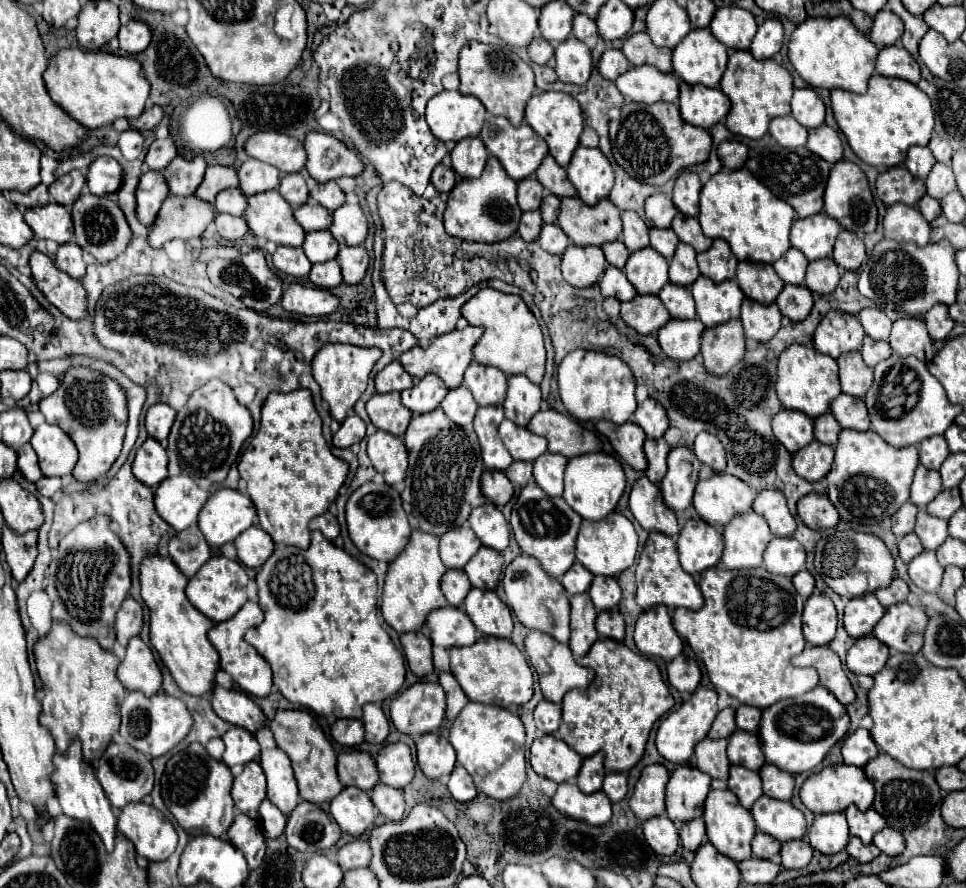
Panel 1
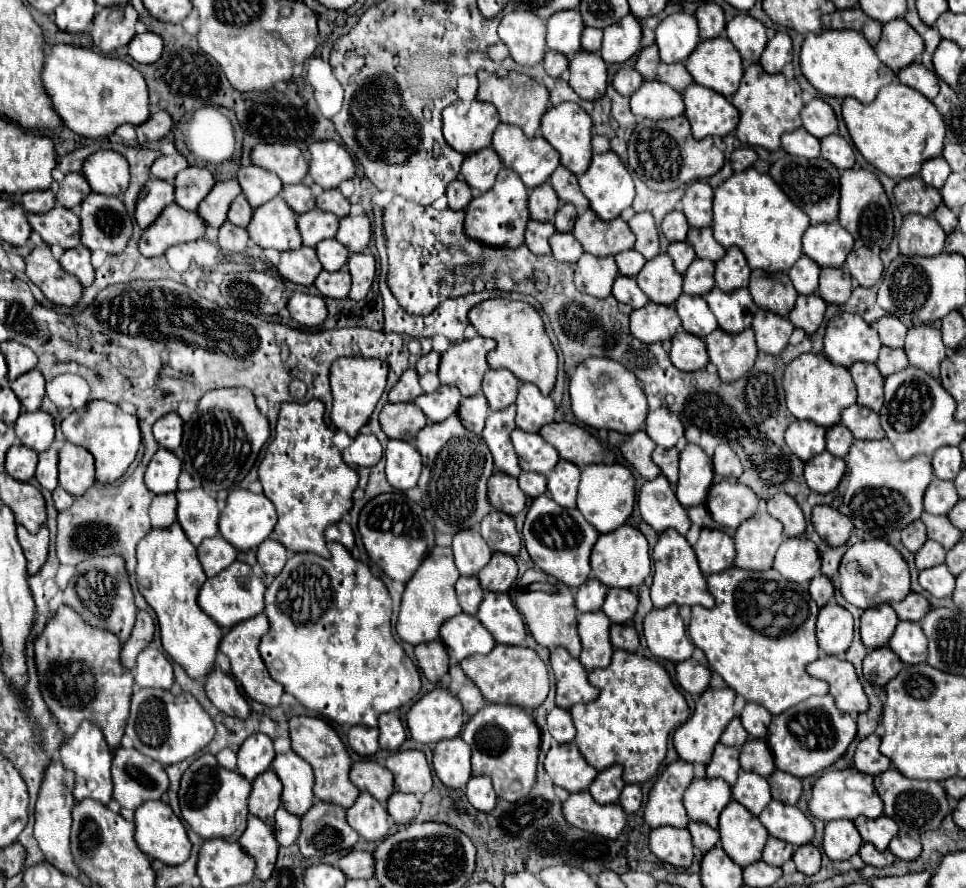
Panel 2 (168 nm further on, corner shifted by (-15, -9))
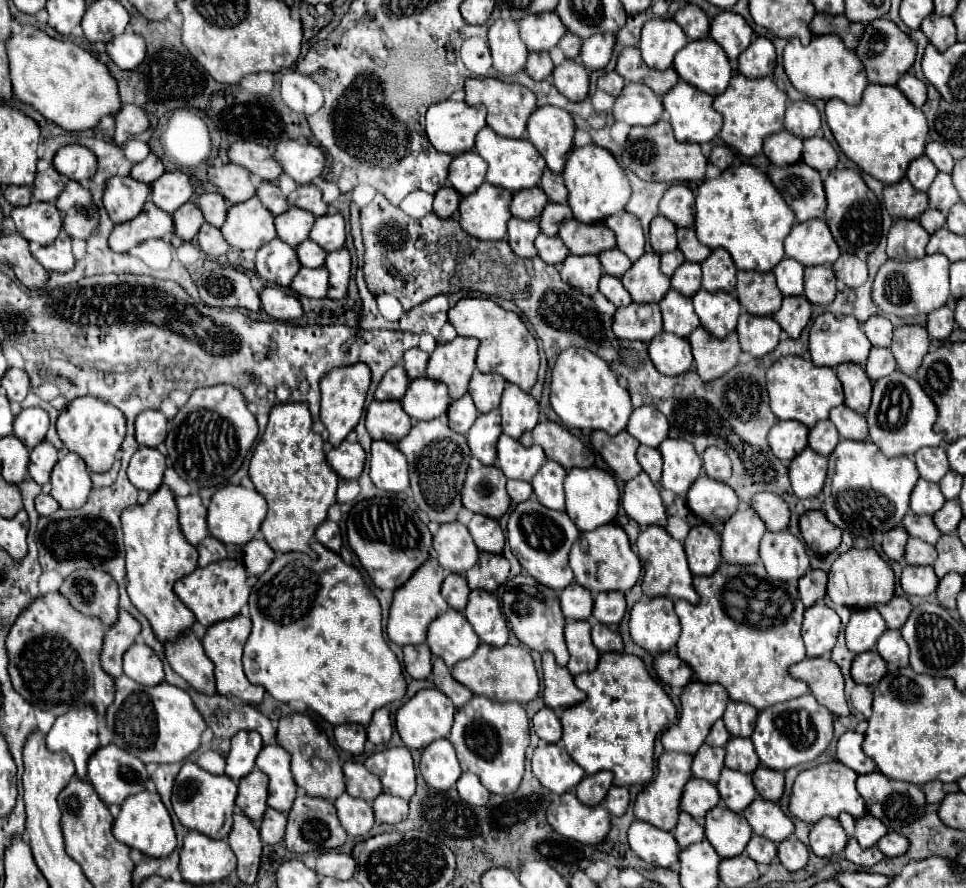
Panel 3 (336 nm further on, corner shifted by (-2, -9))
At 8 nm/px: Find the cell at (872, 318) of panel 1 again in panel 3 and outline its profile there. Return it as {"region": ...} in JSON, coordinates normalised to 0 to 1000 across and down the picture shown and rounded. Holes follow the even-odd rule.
{"region":[[[905,355],[901,357],[894,366],[892,366],[899,384],[905,389],[905,391],[921,391],[921,384],[923,384],[923,364],[919,357],[915,355]]]}

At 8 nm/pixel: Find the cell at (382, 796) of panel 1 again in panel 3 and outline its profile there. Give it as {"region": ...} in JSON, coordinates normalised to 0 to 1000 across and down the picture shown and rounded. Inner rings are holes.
{"region":[[[395,893],[391,900],[387,900],[387,918],[395,927],[414,927],[420,922],[422,916],[422,902]]]}

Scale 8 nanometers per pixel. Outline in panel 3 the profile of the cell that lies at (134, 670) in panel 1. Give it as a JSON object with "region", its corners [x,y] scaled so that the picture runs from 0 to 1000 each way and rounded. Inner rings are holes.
{"region":[[[139,724],[128,735],[128,758],[147,771],[164,771],[170,767],[166,740],[149,724]]]}

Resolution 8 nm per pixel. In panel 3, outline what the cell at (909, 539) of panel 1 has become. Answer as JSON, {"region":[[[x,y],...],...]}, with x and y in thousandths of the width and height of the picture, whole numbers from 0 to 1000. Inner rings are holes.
{"region":[[[946,605],[940,607],[938,625],[936,625],[940,636],[965,636],[967,627],[969,627],[967,614],[957,611],[954,607],[946,607]]]}

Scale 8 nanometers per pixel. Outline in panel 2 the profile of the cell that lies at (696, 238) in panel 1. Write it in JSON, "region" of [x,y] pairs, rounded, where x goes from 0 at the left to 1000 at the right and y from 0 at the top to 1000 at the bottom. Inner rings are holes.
{"region":[[[715,256],[713,262],[711,262],[711,271],[717,276],[722,289],[726,292],[734,292],[734,294],[744,294],[751,285],[751,278],[746,278],[740,269],[738,269],[738,262],[736,262],[736,256],[730,256],[730,258],[719,258]]]}

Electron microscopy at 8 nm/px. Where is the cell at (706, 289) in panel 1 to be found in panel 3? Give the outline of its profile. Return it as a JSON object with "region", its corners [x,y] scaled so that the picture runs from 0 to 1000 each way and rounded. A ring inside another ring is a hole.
{"region":[[[725,325],[718,334],[718,348],[723,352],[725,366],[739,380],[747,382],[762,370],[762,361],[766,355],[764,337],[756,330],[733,330]]]}

